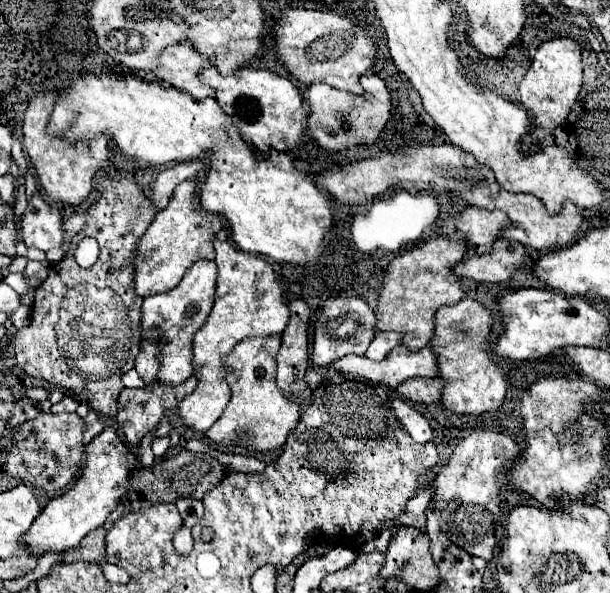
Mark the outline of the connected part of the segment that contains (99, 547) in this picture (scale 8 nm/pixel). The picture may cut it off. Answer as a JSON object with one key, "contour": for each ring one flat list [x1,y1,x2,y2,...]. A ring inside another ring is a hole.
{"contour":[[105,524,101,530,87,534,83,538,83,546,79,544,77,550,67,554,67,562,85,560,85,562,103,562,105,560,105,532,109,530,109,524]]}

